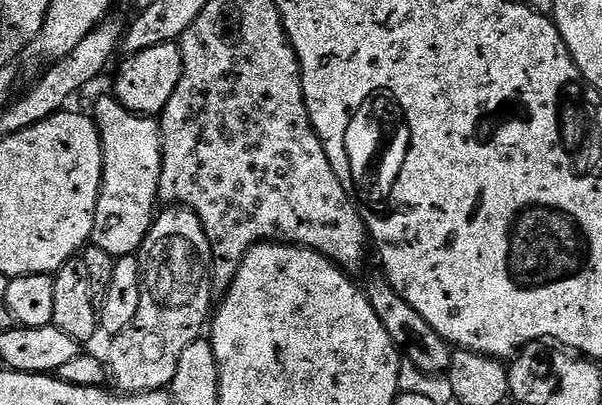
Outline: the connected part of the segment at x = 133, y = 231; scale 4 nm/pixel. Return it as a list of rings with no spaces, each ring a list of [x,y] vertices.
[[[116,96],[108,97],[99,99],[94,104],[93,110],[91,109],[91,117],[97,123],[101,133],[101,147],[103,148],[101,195],[97,201],[91,242],[92,245],[103,248],[103,252],[107,252],[112,258],[118,259],[136,255],[147,232],[153,227],[155,211],[159,206],[157,193],[163,164],[163,140],[161,139],[161,123],[156,117],[131,112]]]

